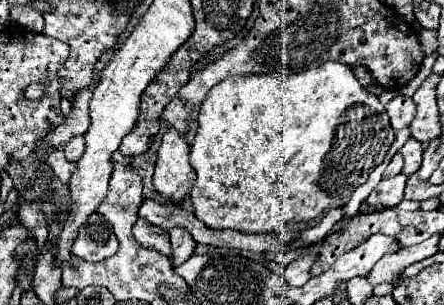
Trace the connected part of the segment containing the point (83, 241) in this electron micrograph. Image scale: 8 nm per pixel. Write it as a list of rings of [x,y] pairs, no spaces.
[[[92,213],[84,227],[80,227],[72,253],[86,261],[104,261],[118,251],[118,239],[112,231],[112,225],[100,215]]]

